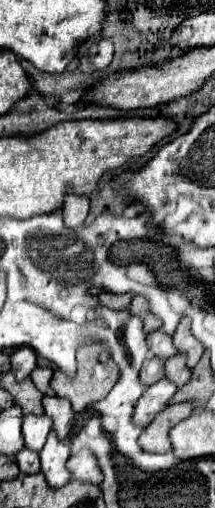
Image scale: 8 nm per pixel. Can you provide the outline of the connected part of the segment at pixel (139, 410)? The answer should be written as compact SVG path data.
M162 378L160 382L152 384L136 404L134 422L138 426L148 426L152 422L152 418L156 418L156 414L160 414L162 410L168 408L174 392L176 392L176 384L170 382L168 378Z

